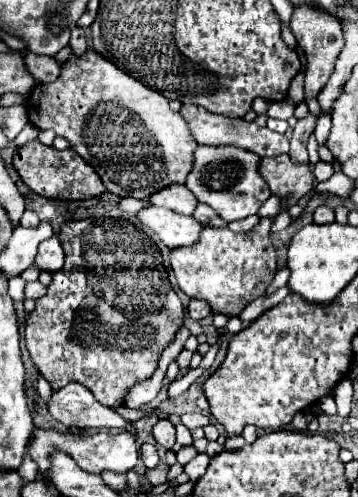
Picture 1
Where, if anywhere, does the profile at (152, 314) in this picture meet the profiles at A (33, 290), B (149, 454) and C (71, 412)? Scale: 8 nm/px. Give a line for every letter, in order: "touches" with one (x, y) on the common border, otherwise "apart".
A: touches (43, 295)
B: apart
C: touches (88, 390)

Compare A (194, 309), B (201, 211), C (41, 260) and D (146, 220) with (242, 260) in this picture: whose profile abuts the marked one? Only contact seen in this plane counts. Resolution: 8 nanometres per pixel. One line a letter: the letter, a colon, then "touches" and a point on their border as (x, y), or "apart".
A: touches (207, 302)
B: touches (215, 227)
C: apart
D: touches (191, 243)

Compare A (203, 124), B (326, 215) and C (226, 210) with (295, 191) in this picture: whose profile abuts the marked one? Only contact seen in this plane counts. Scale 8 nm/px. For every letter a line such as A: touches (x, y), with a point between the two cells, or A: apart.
A: touches (274, 156)
B: apart
C: touches (264, 177)

